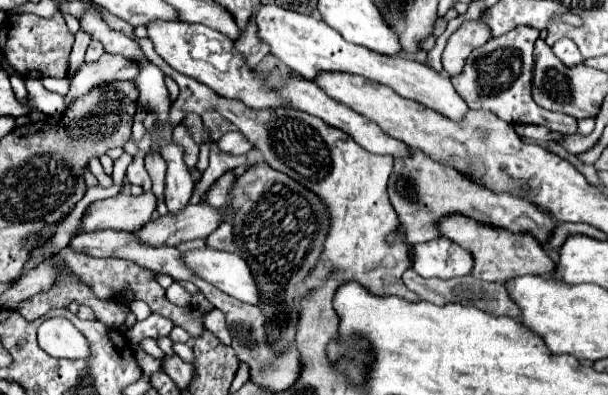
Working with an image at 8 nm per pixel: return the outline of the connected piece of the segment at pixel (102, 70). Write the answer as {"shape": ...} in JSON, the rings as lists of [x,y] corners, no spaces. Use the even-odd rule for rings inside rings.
{"shape":[[[103,53],[99,61],[95,63],[83,63],[83,67],[73,75],[71,79],[71,89],[65,95],[65,103],[73,103],[81,95],[91,93],[95,87],[103,83],[113,83],[113,81],[125,81],[133,79],[137,75],[137,65],[129,65],[125,57],[113,57]]]}

